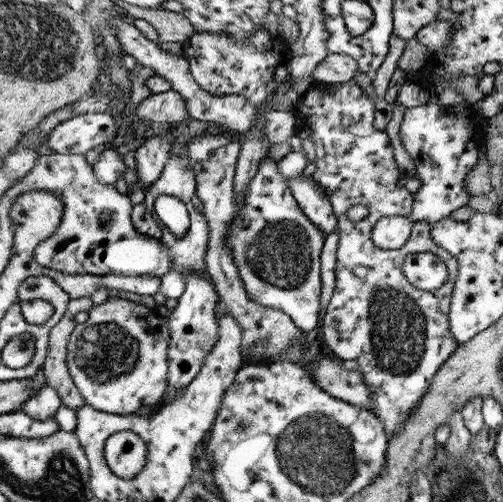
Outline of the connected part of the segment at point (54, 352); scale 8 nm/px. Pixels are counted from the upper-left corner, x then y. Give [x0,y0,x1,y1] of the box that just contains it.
[43,297,94,410]

